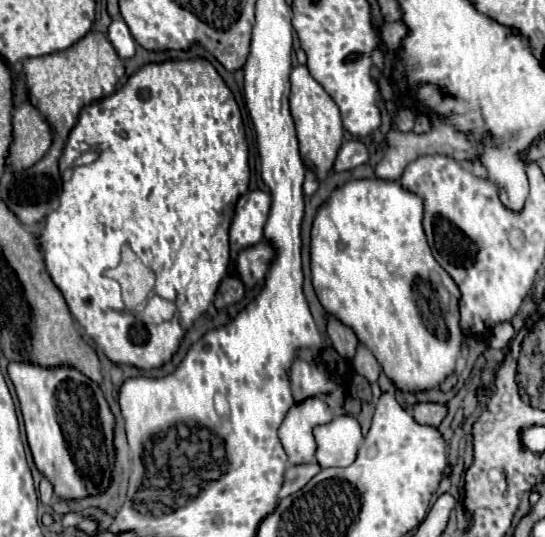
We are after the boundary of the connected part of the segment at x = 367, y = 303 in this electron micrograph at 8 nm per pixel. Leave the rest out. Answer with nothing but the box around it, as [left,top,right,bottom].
[312,178,464,392]

